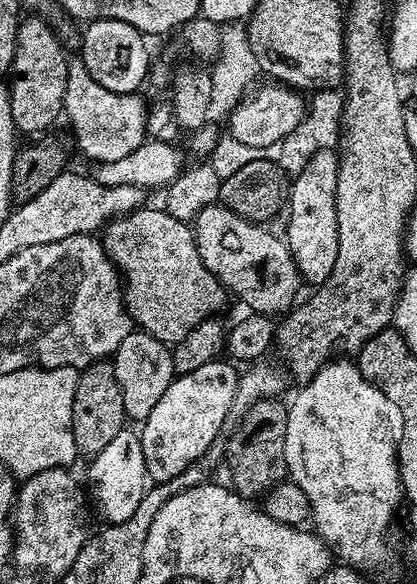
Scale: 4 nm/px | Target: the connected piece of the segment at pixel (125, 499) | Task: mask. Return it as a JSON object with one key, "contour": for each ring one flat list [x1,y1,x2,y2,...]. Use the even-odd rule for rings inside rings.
{"contour":[[125,427,105,445,101,453,90,460,90,463,87,491,92,508,96,508,105,519,103,521,108,524,131,519,134,510,143,500,149,481,144,463,144,450,141,449,138,434]]}

